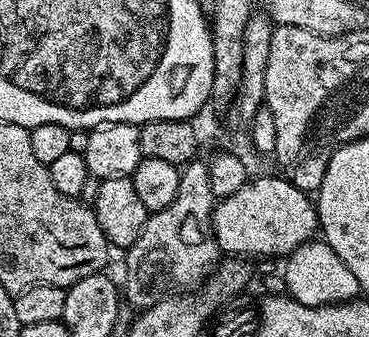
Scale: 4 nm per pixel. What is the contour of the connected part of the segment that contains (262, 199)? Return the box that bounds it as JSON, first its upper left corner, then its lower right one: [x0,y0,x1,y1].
[212,176,318,260]

